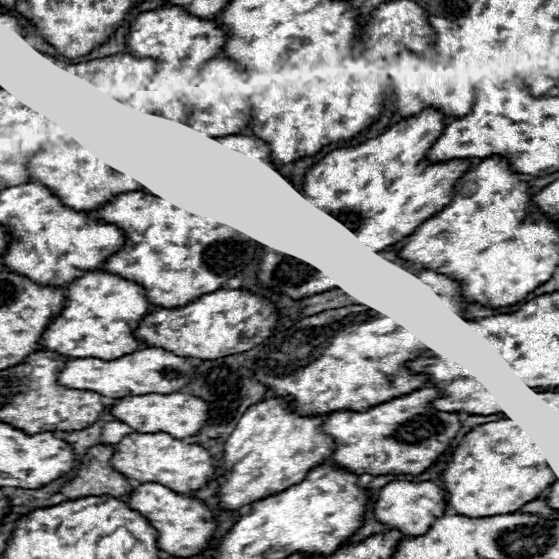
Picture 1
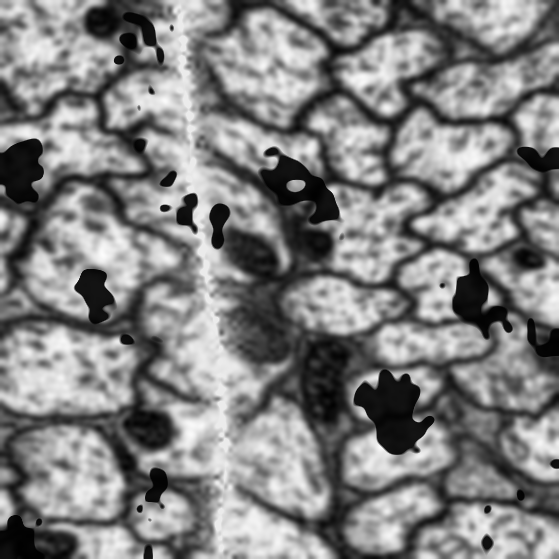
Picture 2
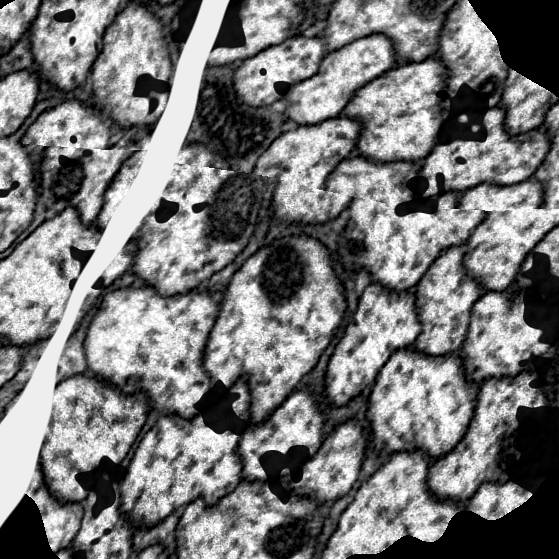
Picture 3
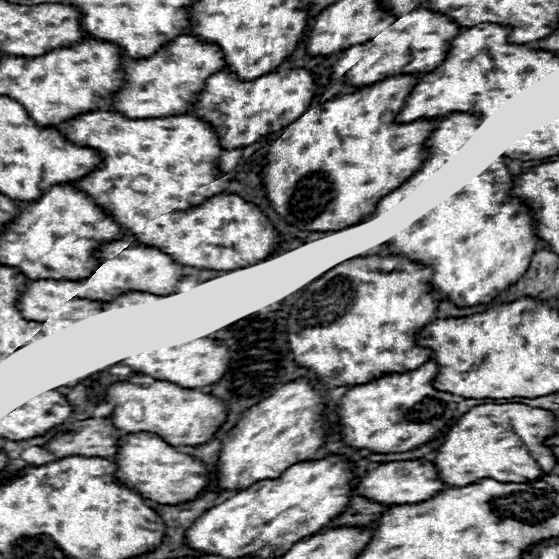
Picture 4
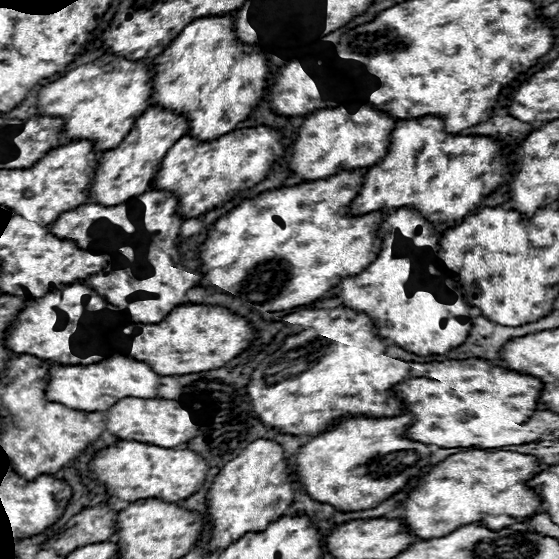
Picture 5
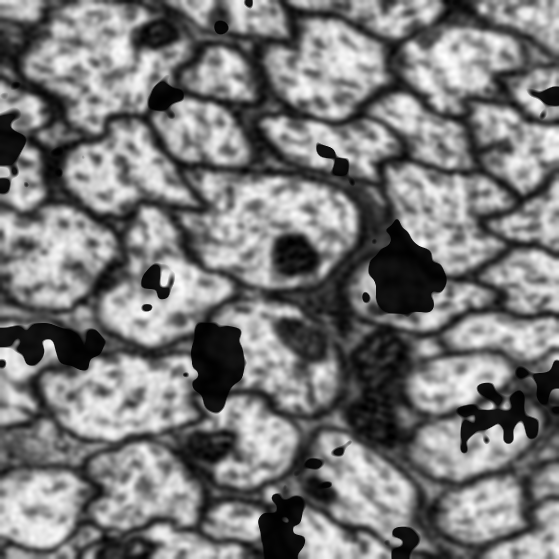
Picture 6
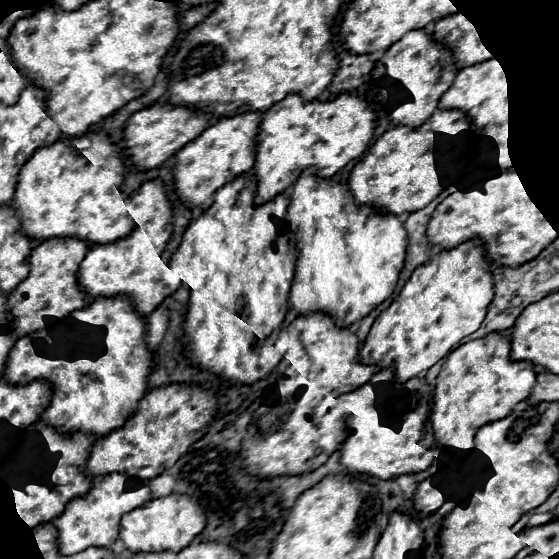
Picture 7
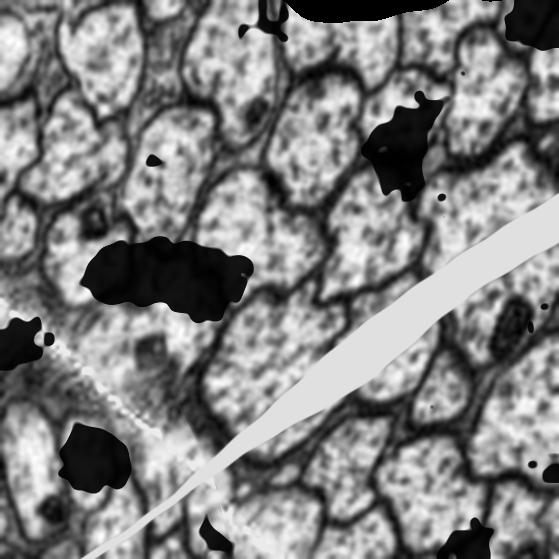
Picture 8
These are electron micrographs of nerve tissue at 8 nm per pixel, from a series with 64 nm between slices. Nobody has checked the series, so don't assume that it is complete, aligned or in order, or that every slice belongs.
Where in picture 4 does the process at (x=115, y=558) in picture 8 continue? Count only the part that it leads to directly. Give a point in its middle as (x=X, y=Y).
(x=131, y=270)

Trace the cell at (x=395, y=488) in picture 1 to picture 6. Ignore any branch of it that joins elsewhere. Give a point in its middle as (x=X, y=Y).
(x=232, y=520)

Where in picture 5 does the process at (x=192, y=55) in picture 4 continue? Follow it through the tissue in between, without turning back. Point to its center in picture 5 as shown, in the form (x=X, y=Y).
(x=129, y=171)

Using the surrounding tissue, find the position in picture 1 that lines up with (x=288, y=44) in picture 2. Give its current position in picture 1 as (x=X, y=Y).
(x=248, y=12)

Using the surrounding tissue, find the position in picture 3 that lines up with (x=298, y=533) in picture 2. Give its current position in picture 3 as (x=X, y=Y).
(x=101, y=18)

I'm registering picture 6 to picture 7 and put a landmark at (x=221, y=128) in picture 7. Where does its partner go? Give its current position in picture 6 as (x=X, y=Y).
(x=191, y=106)

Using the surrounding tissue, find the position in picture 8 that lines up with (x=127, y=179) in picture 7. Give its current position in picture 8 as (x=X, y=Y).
(x=411, y=426)

